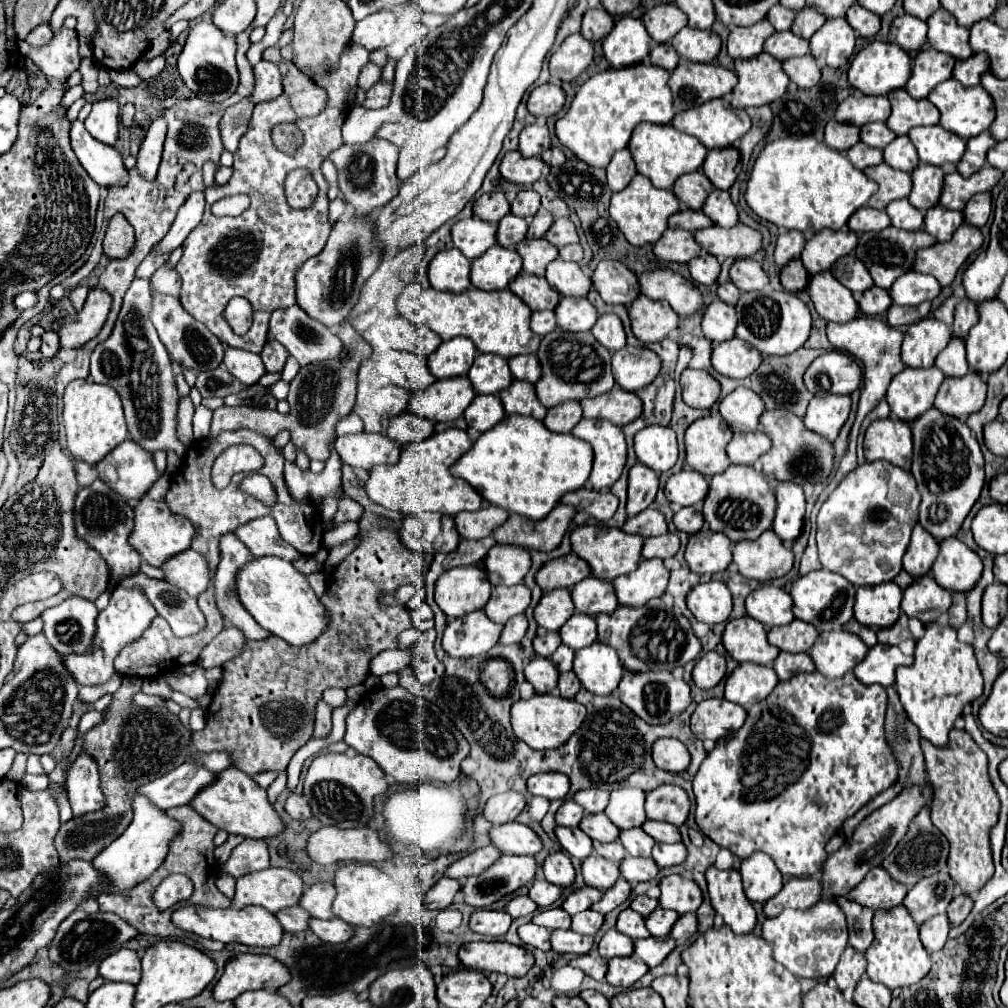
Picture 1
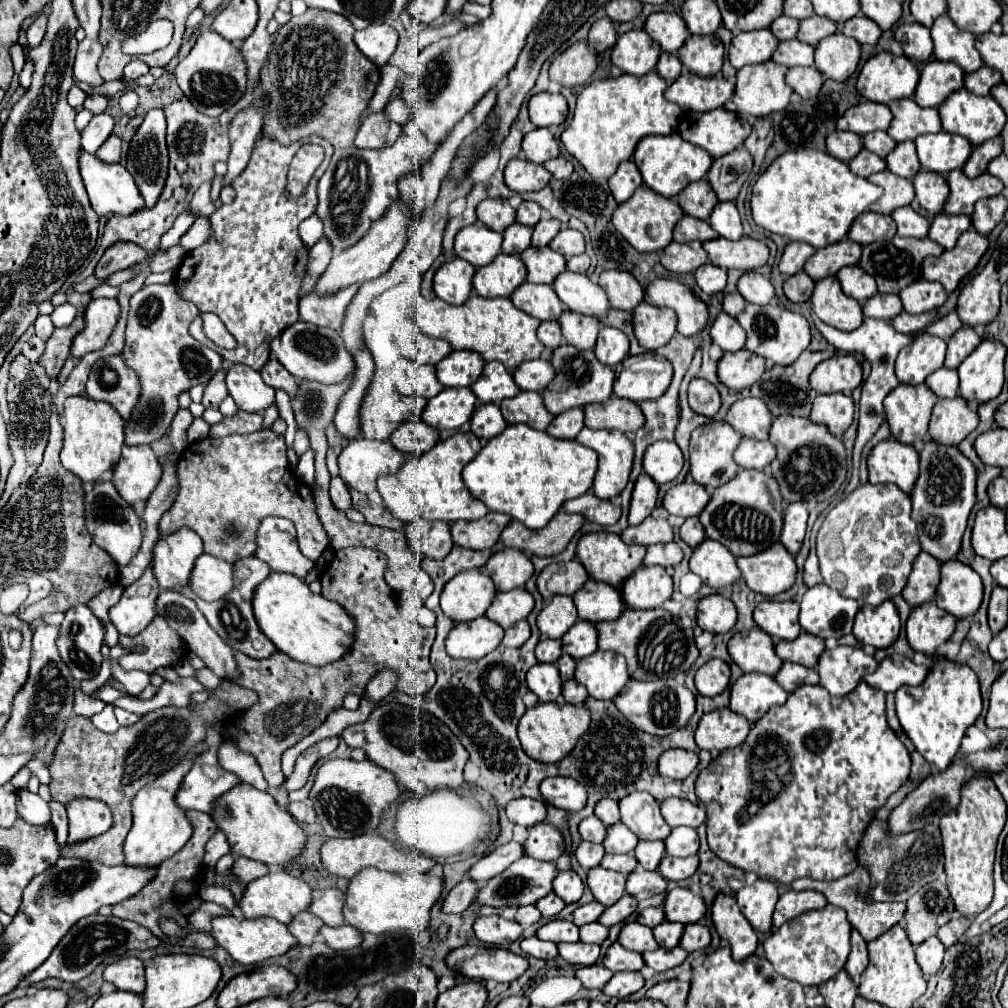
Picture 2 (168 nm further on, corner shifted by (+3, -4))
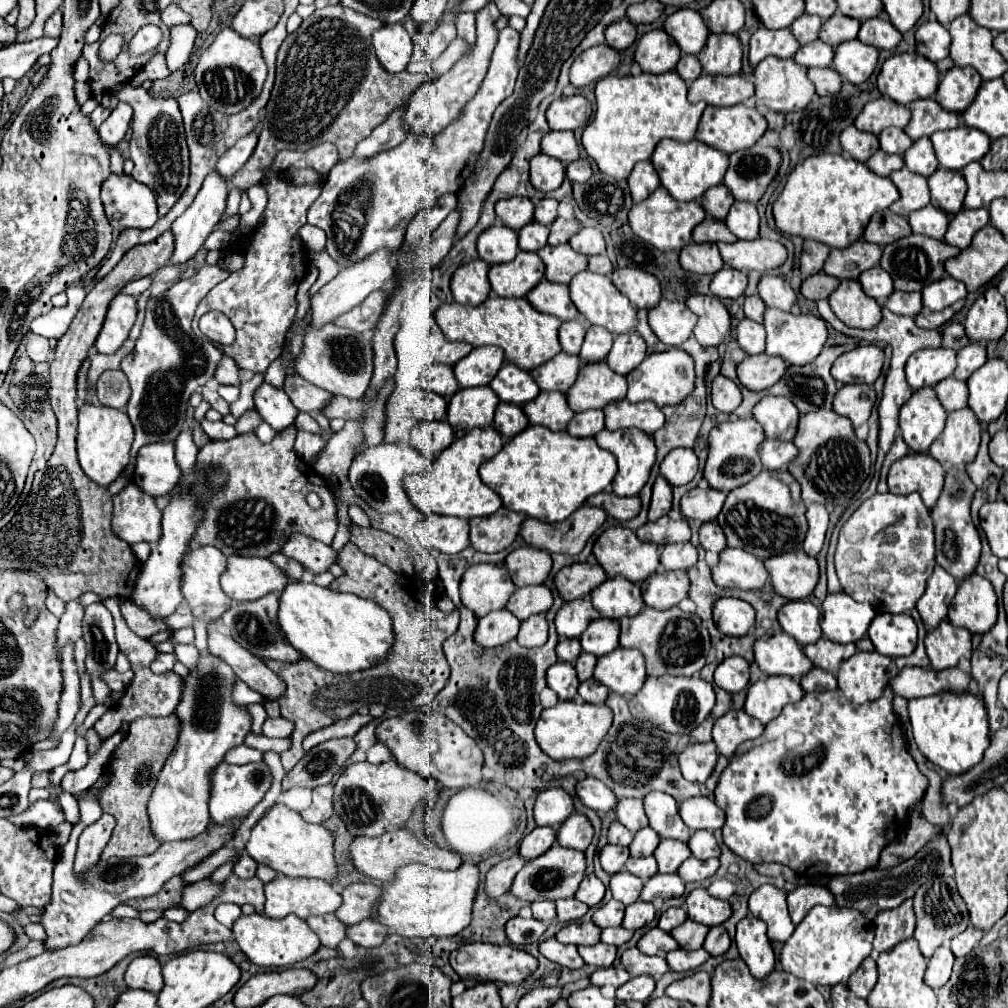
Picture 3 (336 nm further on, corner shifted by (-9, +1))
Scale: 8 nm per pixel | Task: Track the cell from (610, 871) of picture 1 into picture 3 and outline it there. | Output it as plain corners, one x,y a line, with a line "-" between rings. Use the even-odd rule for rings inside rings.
621,870
617,874
611,876
611,892
613,892
613,898
623,902
625,906
633,904
639,900
639,894
641,894
641,888
643,888
643,880
629,874
627,870

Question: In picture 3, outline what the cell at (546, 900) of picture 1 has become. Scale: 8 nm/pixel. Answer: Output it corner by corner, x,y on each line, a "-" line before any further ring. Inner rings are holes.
565,898
565,900
557,900
557,920
561,924
569,924
575,922
579,918
585,916
585,912
589,910
589,906
581,904
575,898

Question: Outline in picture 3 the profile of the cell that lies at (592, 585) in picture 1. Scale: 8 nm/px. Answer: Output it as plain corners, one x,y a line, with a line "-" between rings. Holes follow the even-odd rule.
621,576
605,580
591,592
591,602
601,612
603,618
623,618
635,616
643,608
641,588

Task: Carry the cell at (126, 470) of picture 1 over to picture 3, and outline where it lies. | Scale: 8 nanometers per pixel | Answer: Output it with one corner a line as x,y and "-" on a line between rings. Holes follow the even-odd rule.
157,442
139,450
133,480
151,496
167,494
179,480
181,468
175,462
175,444

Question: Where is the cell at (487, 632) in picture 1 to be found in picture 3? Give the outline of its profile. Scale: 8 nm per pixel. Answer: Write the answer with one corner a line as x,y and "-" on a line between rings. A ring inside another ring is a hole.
497,610
489,616
479,618
477,630
475,630
475,642
483,648
503,646
509,640
513,640
519,632
519,618
513,616
509,610

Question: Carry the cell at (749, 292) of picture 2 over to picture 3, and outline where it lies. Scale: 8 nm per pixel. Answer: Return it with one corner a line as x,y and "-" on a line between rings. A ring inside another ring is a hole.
765,274
759,282
759,296
765,302
767,308
777,308
777,310
791,310
795,304
795,292
789,286
789,282
783,276
777,274

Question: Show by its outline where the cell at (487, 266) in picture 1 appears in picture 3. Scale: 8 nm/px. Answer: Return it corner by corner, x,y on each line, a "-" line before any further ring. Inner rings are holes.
519,252
513,262
495,264
489,270
489,282
497,296
525,298
545,274
545,264
535,252

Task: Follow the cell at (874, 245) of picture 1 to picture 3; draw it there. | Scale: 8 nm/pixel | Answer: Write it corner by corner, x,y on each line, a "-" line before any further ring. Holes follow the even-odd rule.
911,234
907,238
901,238
883,248
881,268
891,274
893,282
895,282
895,290
905,290
905,292
921,290
921,288
925,288
925,284
941,280
945,276
945,260
957,256
959,252
961,252
959,248
949,246
943,240
933,240
929,236

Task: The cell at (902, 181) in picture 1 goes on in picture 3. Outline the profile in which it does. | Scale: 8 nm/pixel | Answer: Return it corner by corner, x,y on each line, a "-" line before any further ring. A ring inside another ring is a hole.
909,168
895,170
891,176
891,182
899,188
901,198
891,206
891,210
903,218
907,218
911,212
921,210
929,204
929,186
927,178
909,172

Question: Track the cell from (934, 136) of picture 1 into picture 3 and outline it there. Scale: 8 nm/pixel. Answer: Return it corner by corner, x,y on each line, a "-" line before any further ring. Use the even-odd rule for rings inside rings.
957,126
953,130
935,132
931,136
941,168
963,170
969,162
981,160
991,146
991,138
975,128

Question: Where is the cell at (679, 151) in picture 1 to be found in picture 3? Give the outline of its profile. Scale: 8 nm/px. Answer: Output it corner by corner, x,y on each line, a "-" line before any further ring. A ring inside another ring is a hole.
661,140
651,162
667,192
679,202
691,202
701,198
711,186
717,186
723,182
723,176
729,166
729,156
725,152
709,148
699,140
691,140
687,144
677,140

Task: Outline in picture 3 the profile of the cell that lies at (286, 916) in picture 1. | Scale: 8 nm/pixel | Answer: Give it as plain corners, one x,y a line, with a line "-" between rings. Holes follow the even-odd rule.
323,914
323,916
309,916
307,918
309,928
319,936
321,944
327,948
337,948
339,942
345,938
347,926
335,916
335,914

